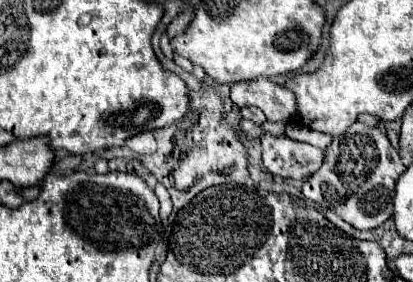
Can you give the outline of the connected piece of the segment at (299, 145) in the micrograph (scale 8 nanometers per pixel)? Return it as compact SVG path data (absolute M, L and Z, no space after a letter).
M271 134L261 136L263 164L271 174L283 178L303 180L315 174L325 160L325 150L315 148L307 142L297 142L287 136L275 138Z

